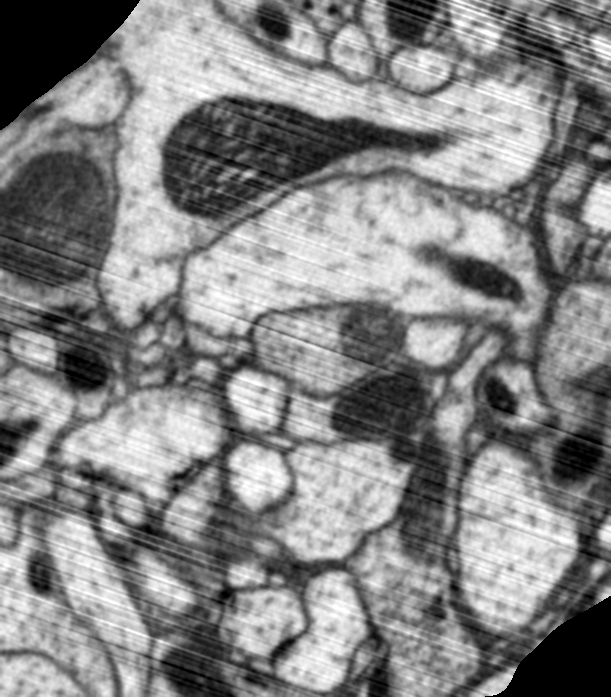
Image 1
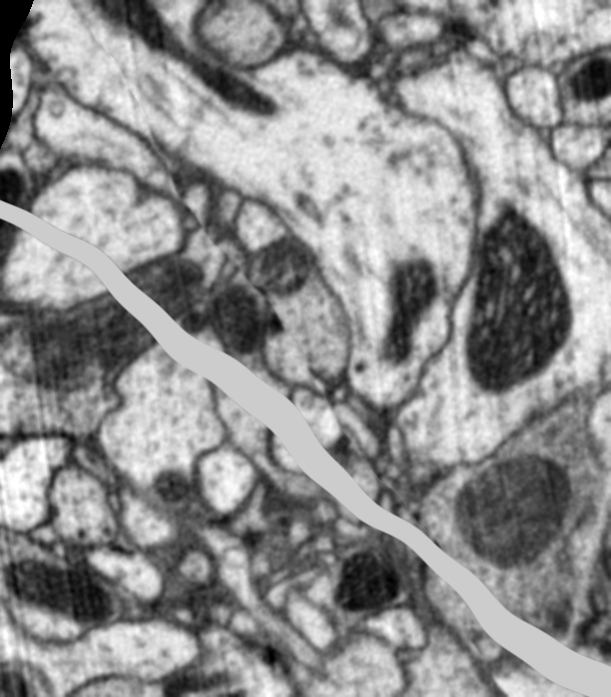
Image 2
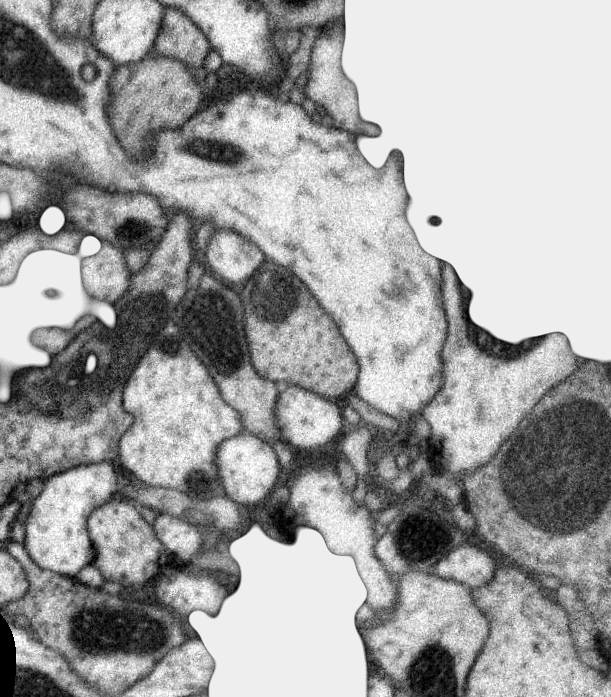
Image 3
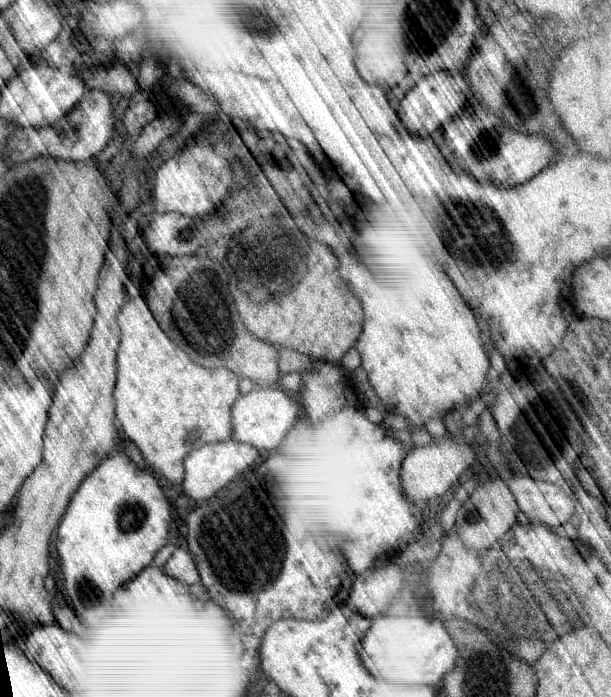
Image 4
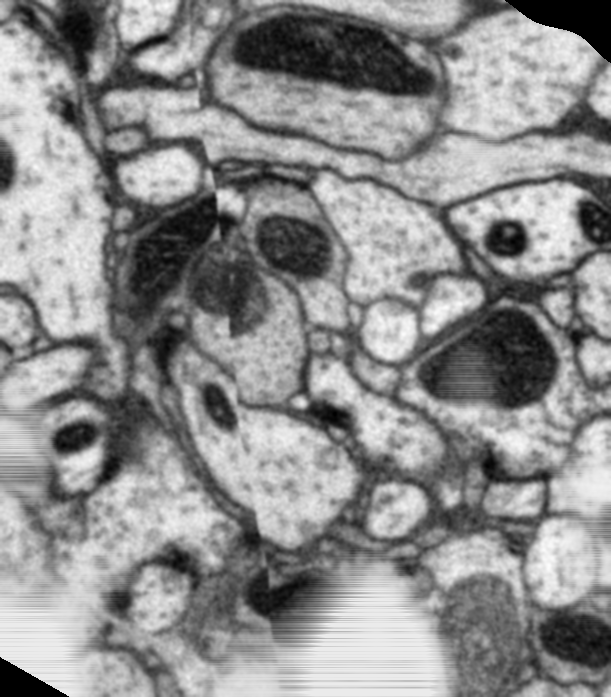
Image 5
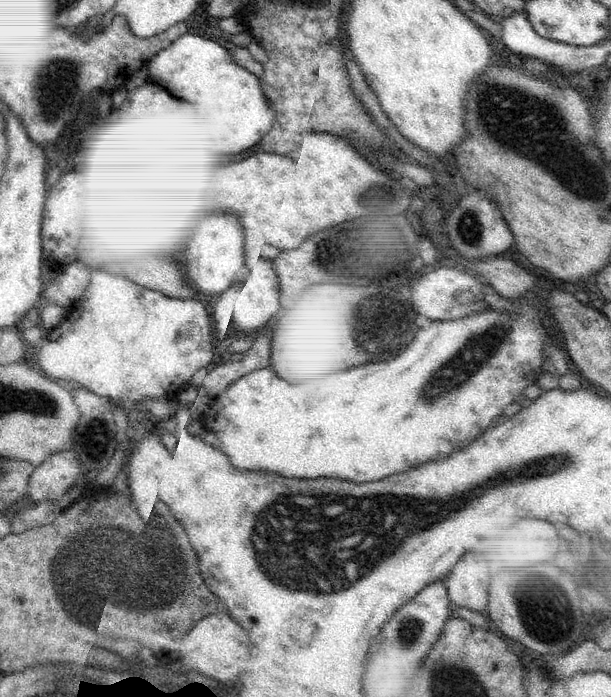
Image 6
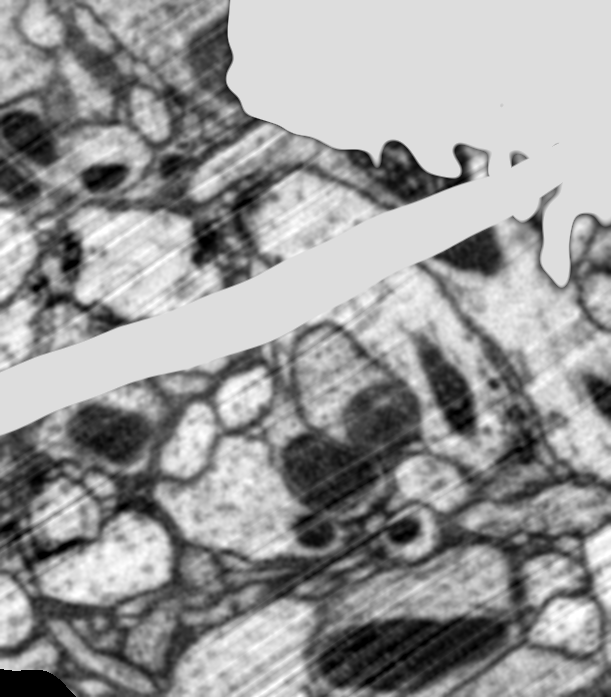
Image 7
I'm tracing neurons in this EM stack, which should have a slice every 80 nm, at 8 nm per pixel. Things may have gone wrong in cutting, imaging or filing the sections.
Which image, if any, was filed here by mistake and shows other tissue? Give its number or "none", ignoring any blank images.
none

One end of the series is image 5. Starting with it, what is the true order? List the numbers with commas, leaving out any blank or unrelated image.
5, 4, 7, 6, 1, 3, 2

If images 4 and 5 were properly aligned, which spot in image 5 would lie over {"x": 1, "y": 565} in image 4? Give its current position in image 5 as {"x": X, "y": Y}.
{"x": 605, "y": 135}

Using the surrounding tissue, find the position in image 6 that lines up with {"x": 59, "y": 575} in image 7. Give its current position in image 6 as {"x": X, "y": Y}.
{"x": 181, "y": 59}

